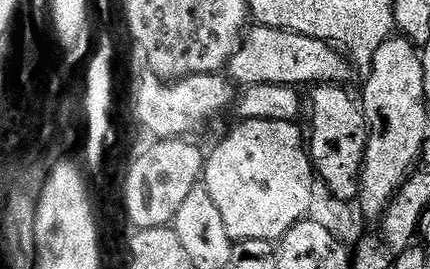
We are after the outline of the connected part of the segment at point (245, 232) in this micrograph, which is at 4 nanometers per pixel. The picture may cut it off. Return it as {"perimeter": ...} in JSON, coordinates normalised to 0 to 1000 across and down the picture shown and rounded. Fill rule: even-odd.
{"perimeter":[[[570,442],[551,454],[551,472],[505,539],[491,565],[479,576],[474,613],[474,647],[470,654],[470,691],[488,717],[488,736],[498,747],[498,762],[507,777],[507,792],[516,792],[516,822],[526,822],[526,866],[540,892],[553,888],[628,888],[649,896],[658,888],[667,859],[684,833],[700,825],[719,796],[716,784],[726,770],[726,665],[730,680],[730,625],[719,565],[712,558],[712,502],[695,487],[688,457],[667,457],[665,450],[609,450],[607,442]]]}

